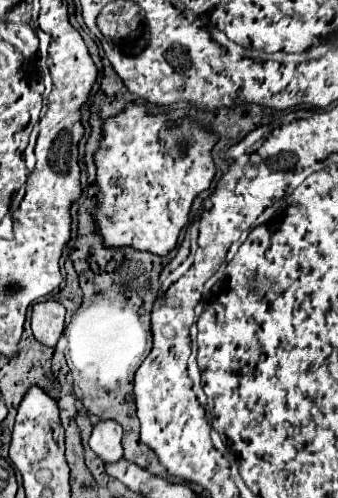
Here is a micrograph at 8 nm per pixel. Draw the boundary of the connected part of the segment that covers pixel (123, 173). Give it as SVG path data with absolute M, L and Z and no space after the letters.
M129 104L125 112L113 116L105 122L103 144L95 154L97 162L97 186L101 190L99 206L93 210L93 216L99 224L99 232L109 246L133 246L137 250L149 250L153 254L165 256L175 248L179 230L189 220L189 208L193 198L207 190L215 166L211 160L211 148L217 142L217 136L201 130L195 124L185 120L179 128L165 126L165 116L149 116L143 104Z

